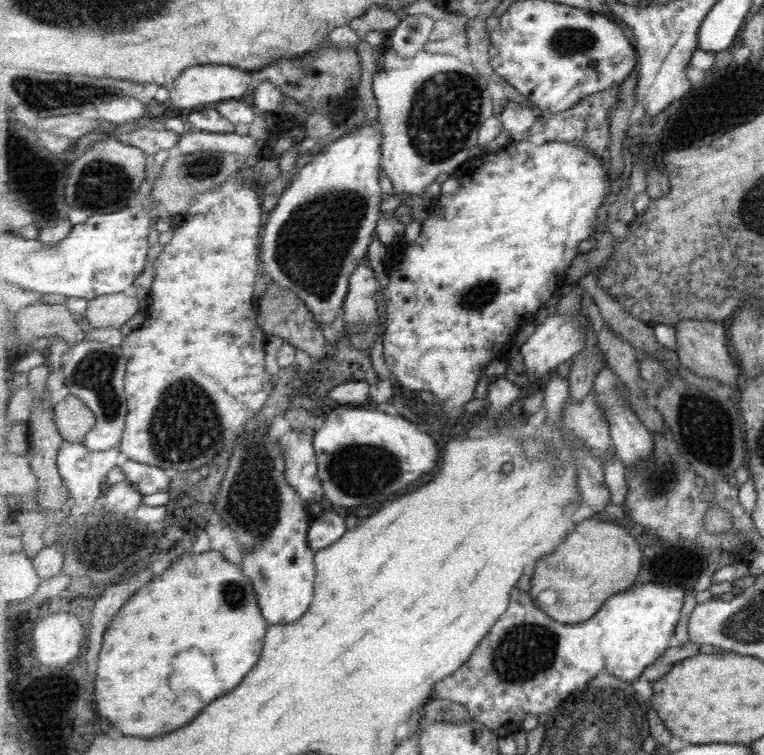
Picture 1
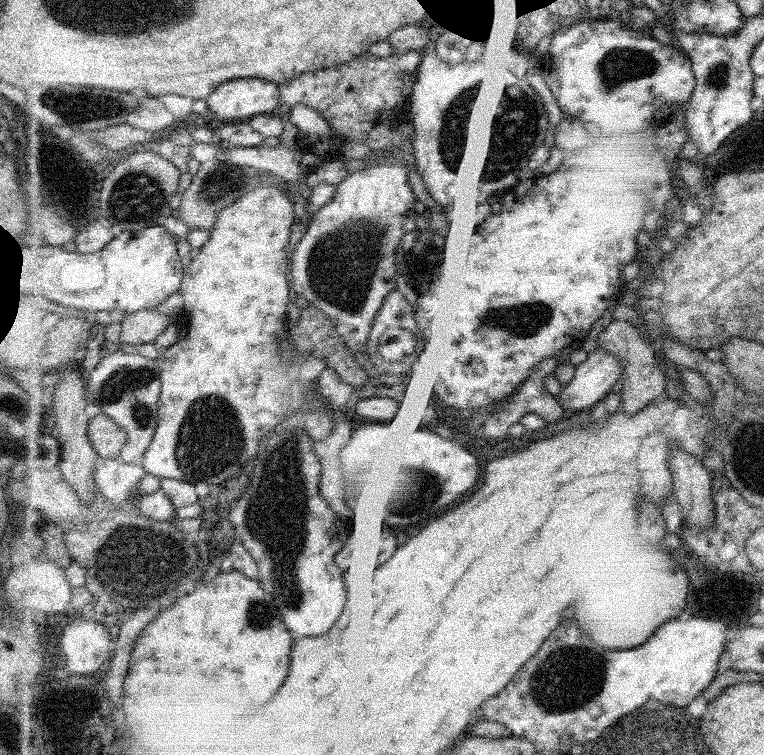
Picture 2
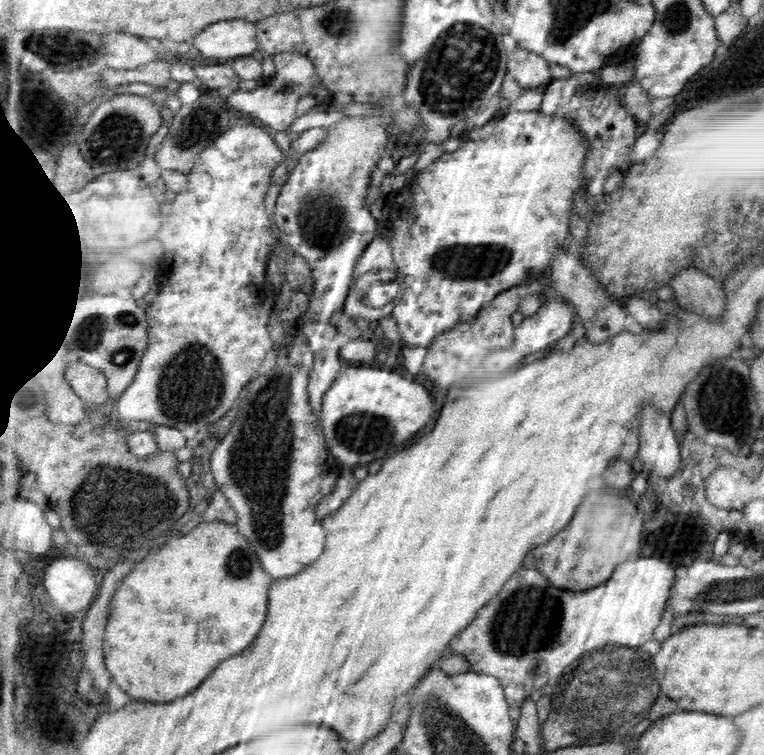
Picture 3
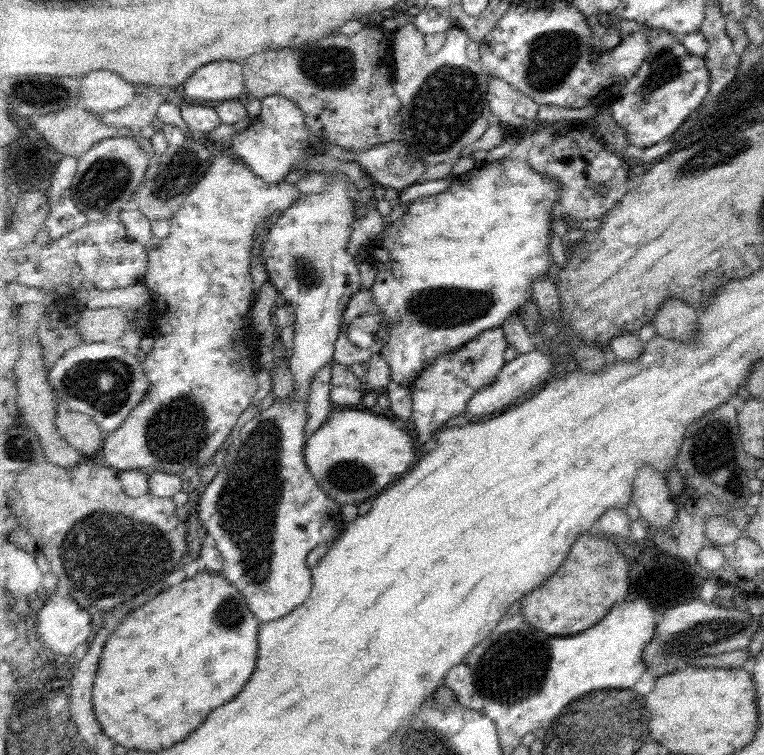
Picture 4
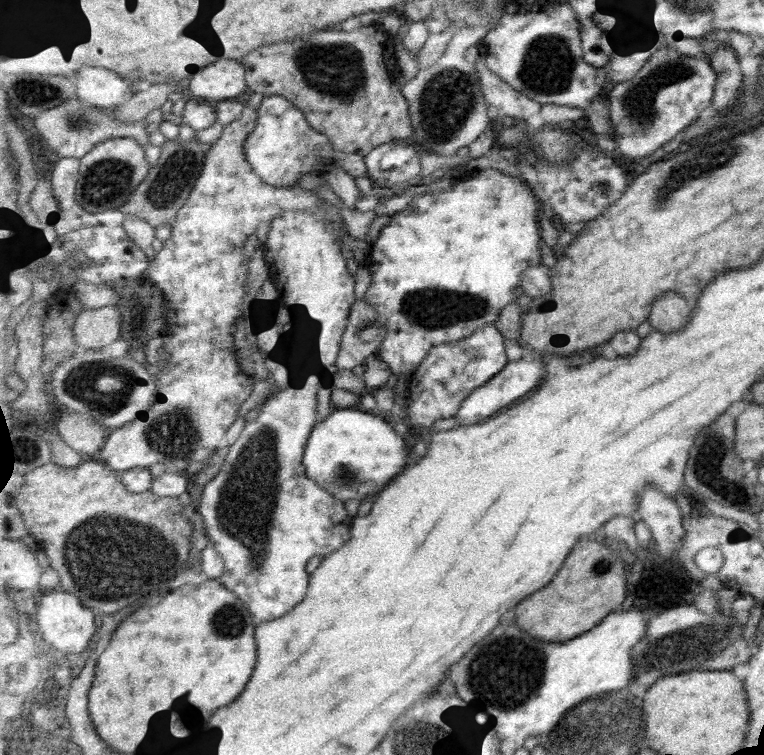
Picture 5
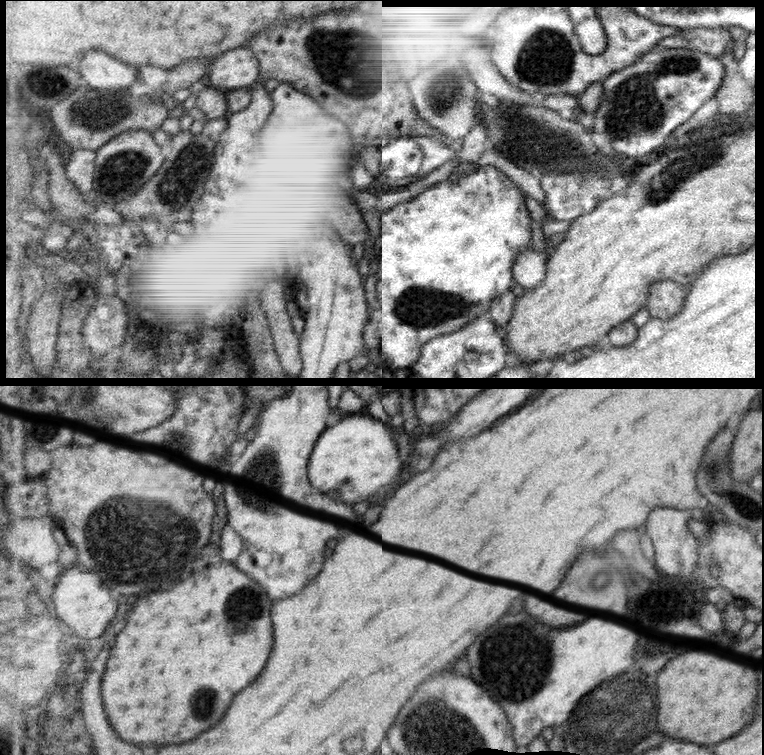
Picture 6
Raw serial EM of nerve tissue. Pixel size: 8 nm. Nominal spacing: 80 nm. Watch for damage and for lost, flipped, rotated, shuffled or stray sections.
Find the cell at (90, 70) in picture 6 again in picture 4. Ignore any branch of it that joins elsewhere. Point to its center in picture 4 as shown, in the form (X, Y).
(105, 92)

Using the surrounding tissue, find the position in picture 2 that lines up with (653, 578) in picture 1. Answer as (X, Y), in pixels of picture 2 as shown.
(705, 602)

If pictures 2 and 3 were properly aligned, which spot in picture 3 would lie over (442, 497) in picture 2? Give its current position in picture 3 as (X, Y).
(404, 435)

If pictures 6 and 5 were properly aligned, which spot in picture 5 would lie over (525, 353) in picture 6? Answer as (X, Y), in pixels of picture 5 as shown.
(526, 356)

